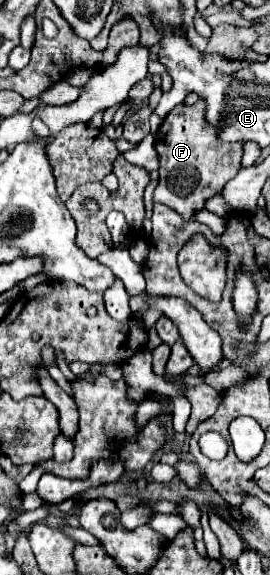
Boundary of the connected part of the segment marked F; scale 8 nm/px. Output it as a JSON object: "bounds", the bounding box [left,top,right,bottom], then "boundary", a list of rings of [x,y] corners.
{"bounds":[154,100,244,220],"boundary":[[[198,100],[192,106],[178,104],[164,118],[160,130],[156,132],[156,152],[160,156],[160,170],[158,170],[160,180],[158,180],[158,188],[154,192],[154,202],[170,206],[172,210],[176,210],[178,214],[182,214],[188,220],[188,218],[192,218],[192,212],[204,208],[206,198],[218,194],[222,190],[222,186],[242,170],[240,162],[242,162],[242,154],[244,154],[244,142],[220,140],[220,128],[206,120],[206,102]]]}

